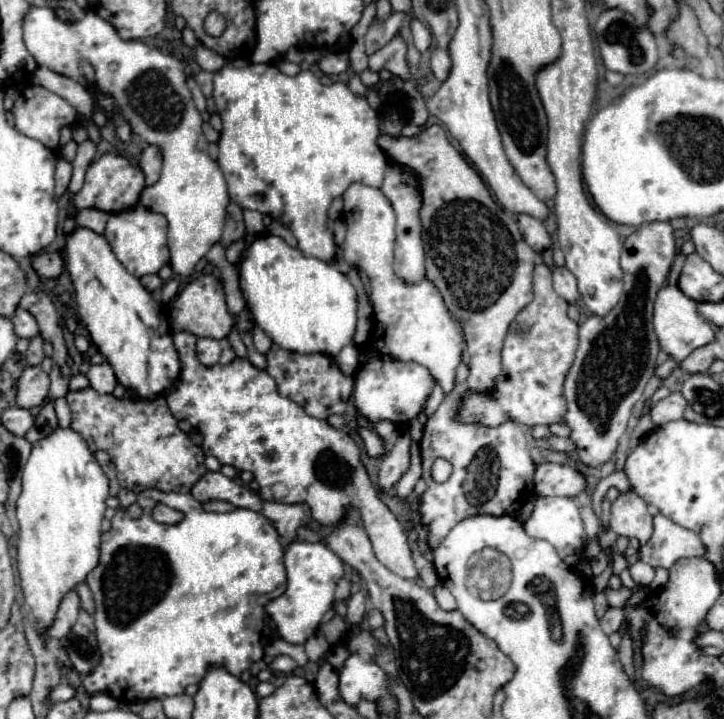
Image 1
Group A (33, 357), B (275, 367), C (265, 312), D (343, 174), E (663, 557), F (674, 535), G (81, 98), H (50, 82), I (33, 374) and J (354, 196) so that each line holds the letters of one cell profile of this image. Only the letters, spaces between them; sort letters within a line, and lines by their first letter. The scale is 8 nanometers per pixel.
A
B
C
D
E F
G H
I
J

